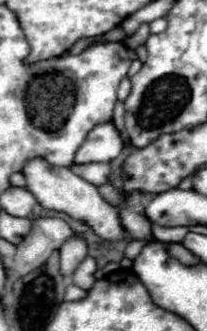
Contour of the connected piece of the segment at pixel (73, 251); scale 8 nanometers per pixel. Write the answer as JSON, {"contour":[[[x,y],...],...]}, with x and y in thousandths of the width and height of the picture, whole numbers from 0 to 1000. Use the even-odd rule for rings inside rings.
{"contour":[[[357,707],[319,737],[290,749],[290,816],[300,828],[348,828],[367,804],[415,779],[415,725],[377,707]]]}

